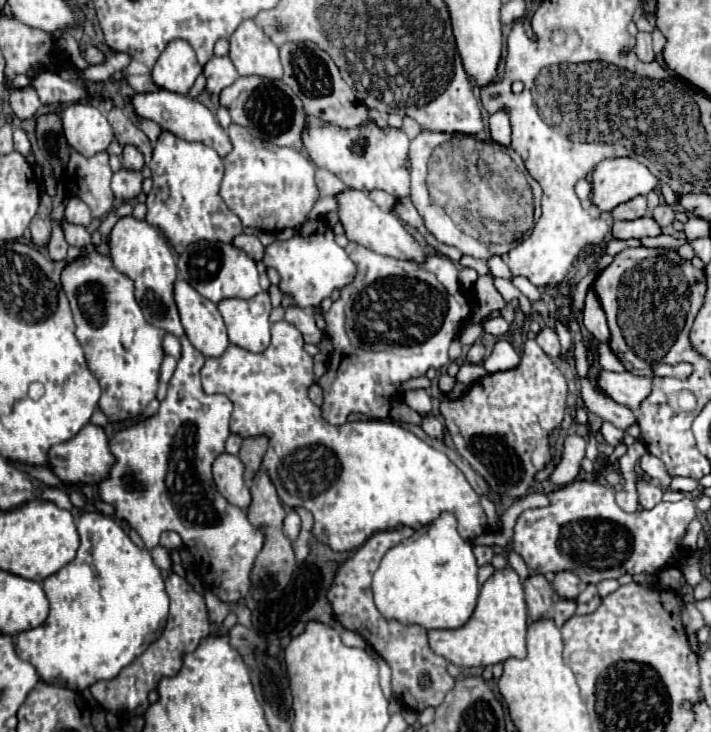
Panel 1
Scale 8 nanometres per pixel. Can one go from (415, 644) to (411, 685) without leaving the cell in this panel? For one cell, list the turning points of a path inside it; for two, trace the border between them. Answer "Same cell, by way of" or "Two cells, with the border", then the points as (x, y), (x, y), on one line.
Same cell, by way of (417, 657), (413, 680)

